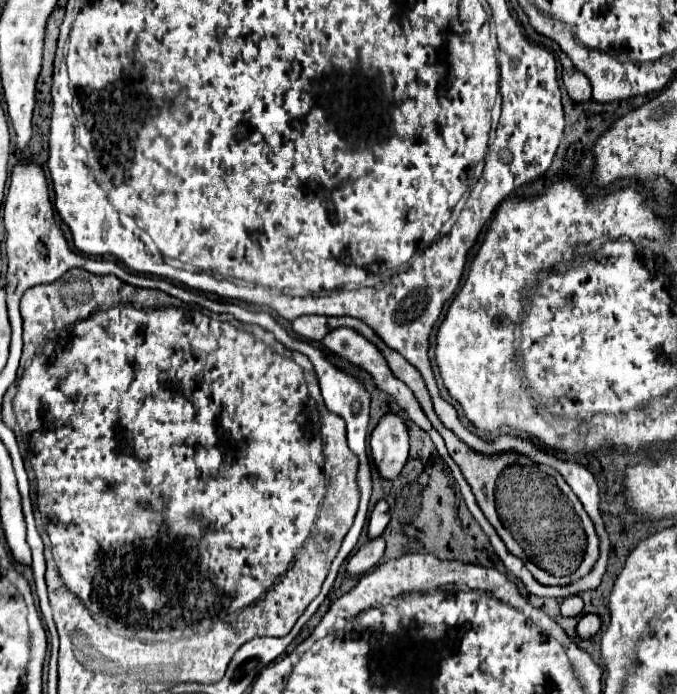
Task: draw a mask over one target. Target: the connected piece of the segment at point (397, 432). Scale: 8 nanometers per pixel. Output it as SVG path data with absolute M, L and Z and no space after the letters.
M397 414L381 418L369 440L373 464L381 480L395 480L407 462L409 434L407 426Z

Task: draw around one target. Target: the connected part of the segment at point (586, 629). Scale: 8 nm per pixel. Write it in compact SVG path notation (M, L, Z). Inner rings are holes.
M587 614L577 624L577 636L581 640L587 640L587 638L595 636L599 632L599 628L601 628L601 618L595 616L595 614Z

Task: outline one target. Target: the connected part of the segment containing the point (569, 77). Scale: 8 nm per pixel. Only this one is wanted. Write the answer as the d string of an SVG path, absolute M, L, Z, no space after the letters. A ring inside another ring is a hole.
M557 51L559 61L563 64L563 84L571 96L571 100L575 102L585 102L591 100L591 84L587 80L585 74L581 74L579 70L575 70L575 66L571 64L570 58L562 51Z

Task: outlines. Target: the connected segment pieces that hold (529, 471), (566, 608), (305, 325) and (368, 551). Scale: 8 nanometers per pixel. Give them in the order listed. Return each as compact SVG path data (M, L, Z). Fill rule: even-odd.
M525 456L517 460L513 458L515 463L520 466L503 470L497 480L497 512L503 526L517 540L517 546L525 550L517 550L517 556L524 561L529 558L535 566L553 576L567 576L573 572L577 572L579 578L587 575L579 572L579 564L593 568L599 558L599 538L583 505L561 478L561 474L557 474L553 468L529 464ZM585 546L587 552L583 552ZM577 552L581 552L582 562L577 560Z
M569 596L561 604L561 614L563 616L579 616L583 610L583 600L581 596Z
M311 314L311 316L305 316L305 318L297 318L291 322L291 328L297 336L301 338L307 338L307 340L323 340L325 334L327 334L327 318L325 316L317 316L317 314Z
M375 538L367 544L363 544L347 562L345 566L345 572L349 576L359 576L359 574L365 574L369 572L373 566L379 564L379 560L383 558L383 552L385 552L385 542L383 538Z

